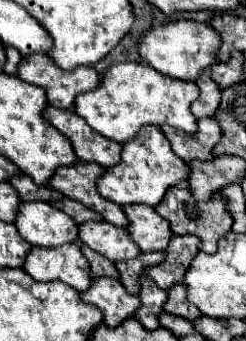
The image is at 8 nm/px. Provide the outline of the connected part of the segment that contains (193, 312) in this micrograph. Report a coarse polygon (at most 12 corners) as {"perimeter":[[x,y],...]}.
{"perimeter":[[184,284],[168,290],[164,310],[186,320],[196,320],[202,312],[188,302]]}

